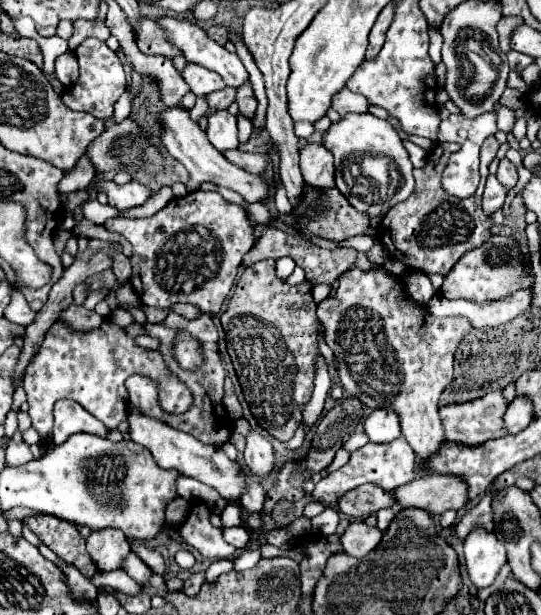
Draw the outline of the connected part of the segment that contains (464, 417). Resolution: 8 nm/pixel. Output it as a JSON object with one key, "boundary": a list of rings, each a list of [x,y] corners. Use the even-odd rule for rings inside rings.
{"boundary":[[[488,391],[482,399],[474,399],[474,401],[460,403],[460,405],[440,407],[440,419],[442,419],[442,427],[446,431],[446,439],[464,443],[464,445],[480,445],[488,439],[508,435],[506,425],[504,425],[506,407],[508,407],[508,403],[506,403],[502,391]]]}

